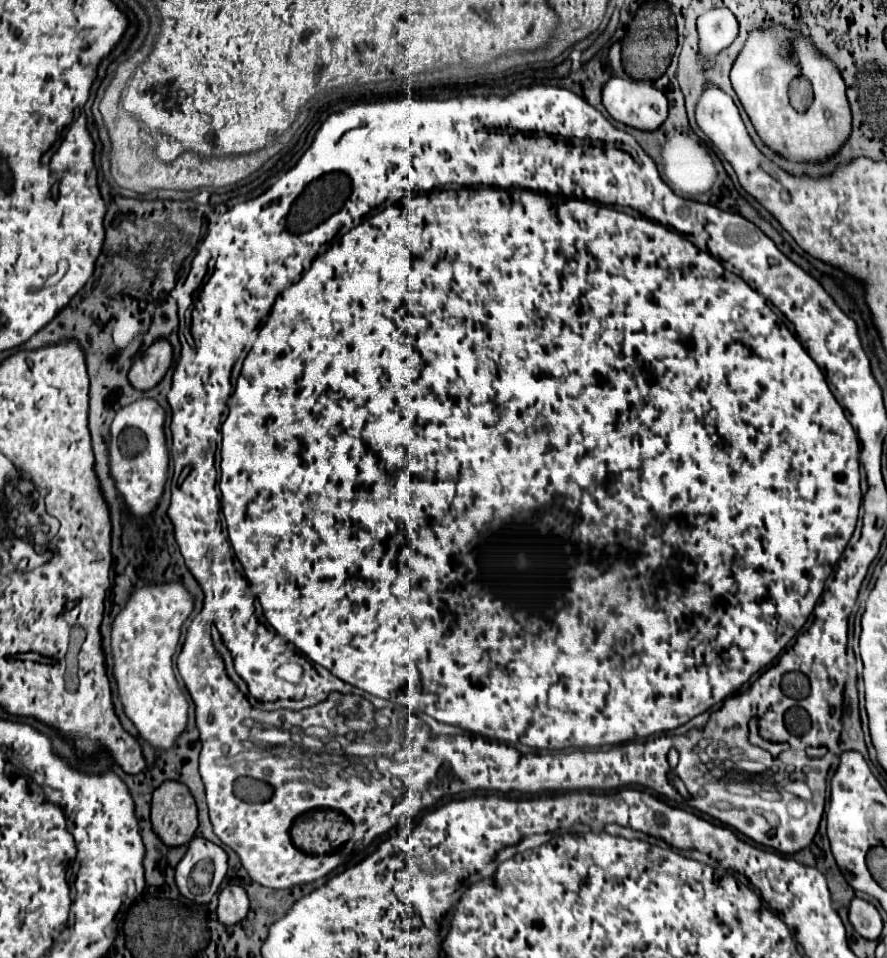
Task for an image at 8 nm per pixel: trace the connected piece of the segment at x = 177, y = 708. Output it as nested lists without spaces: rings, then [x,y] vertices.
[[[147,582],[141,588],[135,588],[127,598],[121,612],[111,624],[111,656],[113,656],[113,676],[117,680],[119,700],[127,718],[139,730],[139,736],[147,740],[157,750],[169,750],[175,746],[181,732],[187,728],[187,698],[177,686],[173,672],[173,654],[179,644],[181,626],[187,616],[193,612],[193,596],[181,582]]]

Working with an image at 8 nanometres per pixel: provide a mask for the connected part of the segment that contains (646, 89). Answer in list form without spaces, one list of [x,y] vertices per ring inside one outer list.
[[[611,78],[603,86],[603,106],[607,108],[609,116],[621,124],[627,124],[637,130],[657,130],[665,118],[667,118],[667,98],[661,90],[647,82],[637,82],[637,80],[621,80],[621,78]]]

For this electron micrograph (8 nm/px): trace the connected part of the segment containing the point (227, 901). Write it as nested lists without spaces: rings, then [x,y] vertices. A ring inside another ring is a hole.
[[[225,886],[219,892],[217,920],[223,926],[233,926],[241,922],[249,912],[249,898],[241,886]]]

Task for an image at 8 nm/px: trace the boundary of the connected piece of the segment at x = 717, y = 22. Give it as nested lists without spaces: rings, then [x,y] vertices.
[[[713,8],[699,16],[699,46],[707,62],[715,58],[721,48],[727,48],[739,34],[739,22],[727,8]]]

